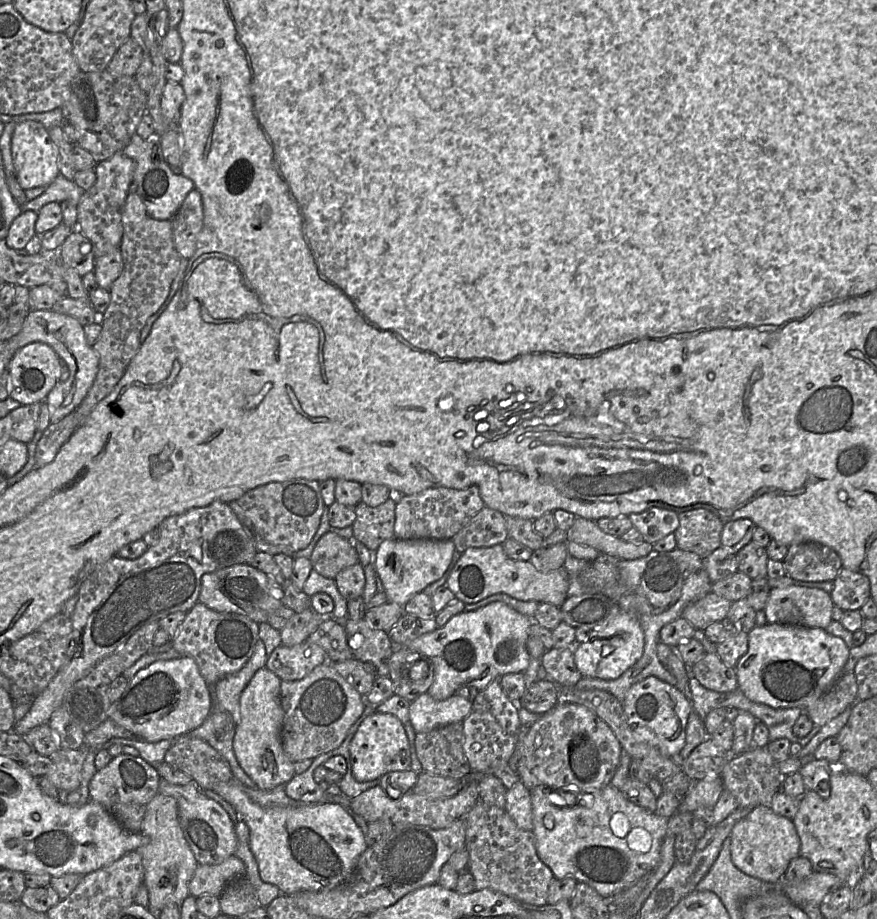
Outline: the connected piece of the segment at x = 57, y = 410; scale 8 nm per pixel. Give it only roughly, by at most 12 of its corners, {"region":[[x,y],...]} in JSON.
{"region":[[30,310],[6,341],[16,353],[49,345],[69,370],[45,399],[50,423],[74,412],[96,378],[99,358],[79,321]]}

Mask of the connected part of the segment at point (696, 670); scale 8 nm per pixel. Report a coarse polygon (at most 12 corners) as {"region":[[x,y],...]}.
{"region":[[706,653],[690,672],[708,690],[738,688],[735,668]]}

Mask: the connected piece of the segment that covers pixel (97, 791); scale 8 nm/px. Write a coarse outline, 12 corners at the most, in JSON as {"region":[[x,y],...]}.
{"region":[[121,753],[96,771],[90,800],[140,833],[158,793],[154,766]]}

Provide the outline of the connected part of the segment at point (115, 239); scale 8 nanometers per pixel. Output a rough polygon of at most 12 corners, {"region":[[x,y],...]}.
{"region":[[124,152],[97,163],[76,230],[94,257],[119,248],[135,171]]}

